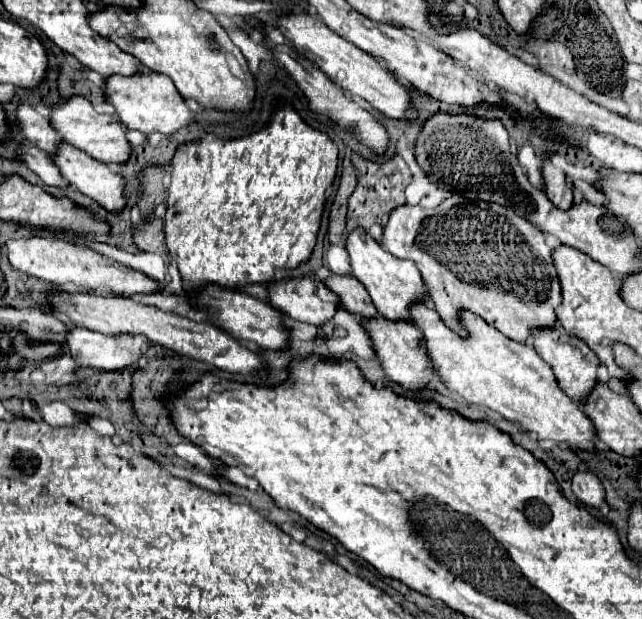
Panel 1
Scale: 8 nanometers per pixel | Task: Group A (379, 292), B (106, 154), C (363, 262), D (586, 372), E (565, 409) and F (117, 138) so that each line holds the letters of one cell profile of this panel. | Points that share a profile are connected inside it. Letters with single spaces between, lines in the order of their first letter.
A C
B F
D
E

